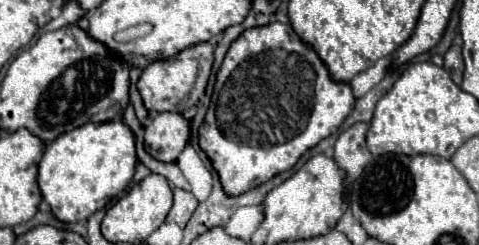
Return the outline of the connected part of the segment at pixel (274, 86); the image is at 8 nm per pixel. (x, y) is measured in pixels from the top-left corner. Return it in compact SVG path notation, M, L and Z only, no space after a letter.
M269 23L243 31L229 47L217 73L205 121L199 129L199 145L219 173L225 193L239 195L291 169L299 157L321 139L337 133L339 125L355 107L353 89L345 81L333 81L327 65L311 45L305 45L289 23Z

